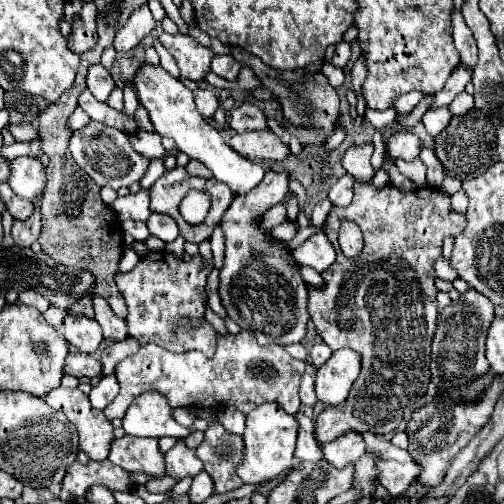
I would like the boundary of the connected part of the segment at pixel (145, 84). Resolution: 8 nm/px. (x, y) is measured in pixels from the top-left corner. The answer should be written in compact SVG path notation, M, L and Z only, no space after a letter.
M143 62L139 72L133 76L133 86L137 92L139 104L147 110L147 114L155 126L155 132L159 136L167 136L167 138L175 140L175 144L181 152L203 162L219 182L223 182L231 188L233 194L247 194L251 188L255 188L263 180L265 170L259 164L255 164L253 160L243 158L243 156L235 154L231 148L227 148L227 142L221 138L219 130L215 130L197 112L191 90L185 88L183 82L173 78L161 64Z

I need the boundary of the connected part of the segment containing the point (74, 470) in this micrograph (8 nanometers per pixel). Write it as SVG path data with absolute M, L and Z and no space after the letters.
M75 460L75 464L71 464L71 468L63 478L63 488L59 498L61 500L85 498L87 490L95 484L101 484L111 492L133 492L135 488L133 480L129 478L129 472L111 464L109 460L103 460L103 462L91 460L87 466Z

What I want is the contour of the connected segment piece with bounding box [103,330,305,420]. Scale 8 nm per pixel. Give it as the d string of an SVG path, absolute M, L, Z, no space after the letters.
M241 330L235 336L219 336L219 348L212 358L207 358L200 351L172 353L159 346L143 346L135 356L129 356L117 364L115 376L121 392L103 412L109 420L123 418L131 400L151 388L164 394L172 408L222 410L235 404L233 408L249 414L253 408L265 402L277 402L287 414L295 416L295 412L301 410L299 382L303 370L303 360L295 360L279 344L259 346L255 336L247 330Z

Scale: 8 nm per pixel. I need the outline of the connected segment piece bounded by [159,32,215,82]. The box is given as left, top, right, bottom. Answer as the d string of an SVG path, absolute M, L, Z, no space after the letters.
M161 34L159 36L161 44L169 50L169 54L175 58L181 76L195 80L195 82L203 82L205 76L211 72L211 60L213 60L213 50L201 46L199 42L195 42L191 36L187 34Z

